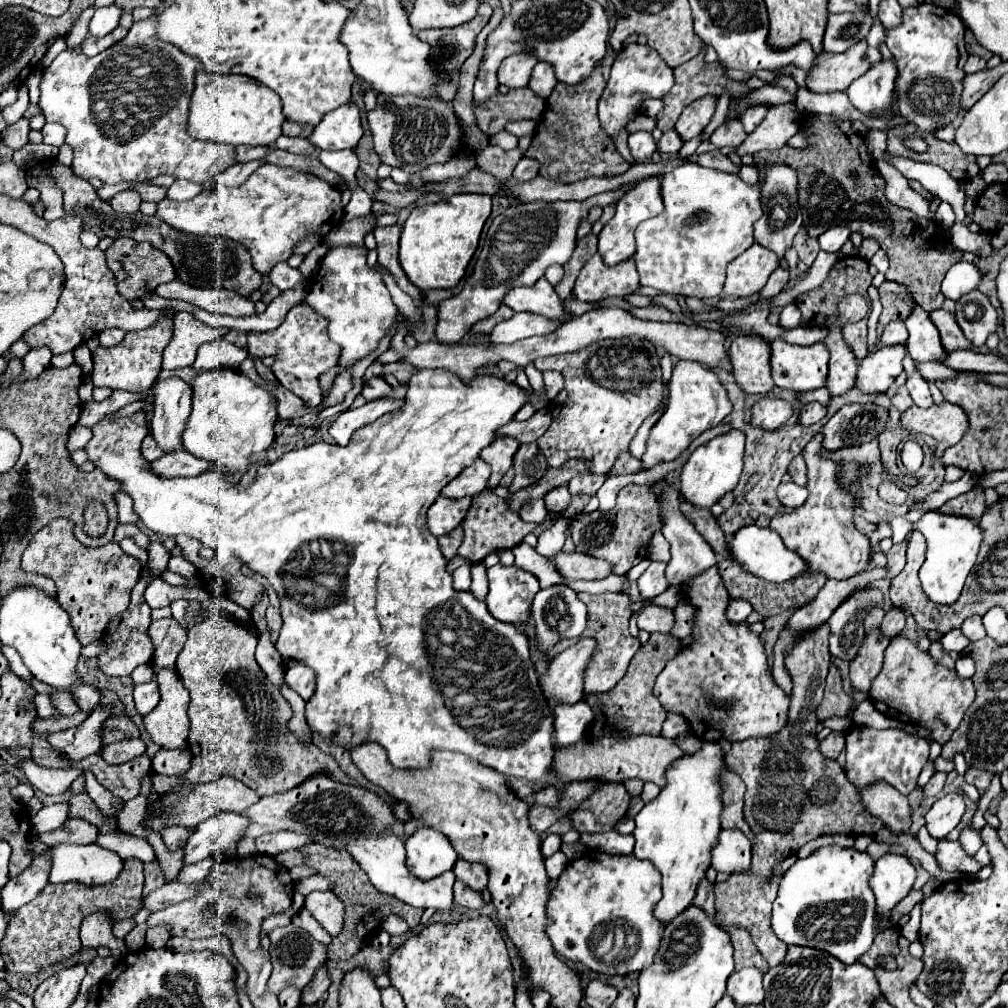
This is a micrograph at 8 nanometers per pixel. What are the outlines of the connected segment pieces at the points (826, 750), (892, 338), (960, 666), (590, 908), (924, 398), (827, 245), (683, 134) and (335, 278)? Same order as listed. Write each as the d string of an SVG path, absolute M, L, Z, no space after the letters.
M830 732L826 740L820 742L820 752L826 758L838 758L842 748L844 748L844 732Z
M890 322L884 332L880 342L882 344L904 344L908 340L908 330L904 326L904 322Z
M962 656L962 658L956 662L956 672L960 672L962 678L970 678L970 676L976 672L974 662L972 662L968 656Z
M586 852L584 856L572 860L566 864L562 876L558 878L556 886L552 888L550 892L550 898L548 898L548 904L546 904L546 918L550 920L550 924L546 926L546 934L556 950L556 954L560 954L562 958L566 960L574 960L574 962L582 962L586 968L594 970L594 972L602 972L602 974L618 974L618 976L626 976L630 972L640 972L644 966L652 964L652 958L660 946L660 932L662 932L662 924L656 922L654 914L652 914L652 908L654 904L662 898L662 890L660 890L660 872L650 864L650 862L644 862L644 860L638 860L636 856L610 856L610 854L602 854L602 852Z
M904 356L904 370L908 372L908 390L910 390L910 396L914 400L916 406L920 408L930 408L932 406L932 396L930 396L930 390L928 390L928 382L920 376L920 372L916 370L916 364L910 356Z
M834 226L834 228L828 228L818 240L820 240L822 250L838 252L848 238L850 238L850 230L846 226Z
M700 98L684 108L674 130L678 132L680 138L684 138L684 142L688 142L700 136L704 126L710 122L714 110L716 110L716 102L712 102L712 98Z
M338 246L328 250L322 260L318 272L310 276L310 292L306 296L306 304L312 306L320 316L324 316L328 324L328 332L332 342L342 346L342 358L338 366L344 366L346 372L340 374L332 384L332 394L324 398L324 404L332 406L344 400L346 392L352 388L350 372L352 366L378 348L380 338L394 324L396 306L390 298L390 292L378 270L370 270L366 266L368 250L366 246Z

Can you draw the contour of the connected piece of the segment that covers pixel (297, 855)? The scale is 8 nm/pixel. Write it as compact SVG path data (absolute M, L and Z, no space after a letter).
M290 850L276 855L275 860L278 864L290 869L294 866L303 865L305 856L305 854L298 850Z

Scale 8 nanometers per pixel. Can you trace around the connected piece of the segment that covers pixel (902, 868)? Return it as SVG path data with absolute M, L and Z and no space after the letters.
M884 854L876 860L870 876L870 888L876 898L876 918L882 922L882 930L894 928L890 922L892 908L912 890L916 870L906 856Z

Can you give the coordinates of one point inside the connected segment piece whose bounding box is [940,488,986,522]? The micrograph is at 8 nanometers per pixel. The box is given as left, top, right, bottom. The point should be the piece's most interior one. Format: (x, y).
(970, 505)

